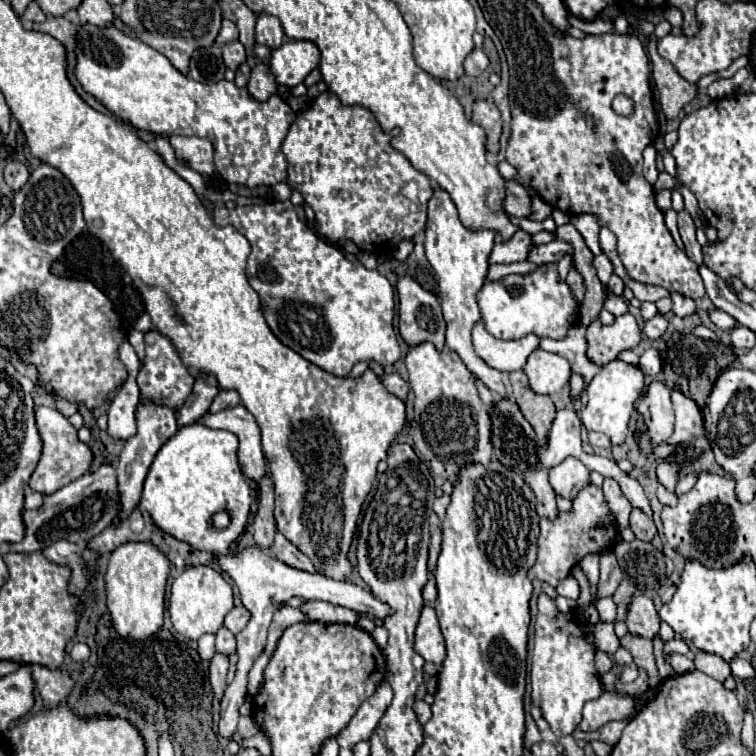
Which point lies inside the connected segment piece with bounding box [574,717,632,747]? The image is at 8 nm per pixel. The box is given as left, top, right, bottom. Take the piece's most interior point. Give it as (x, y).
(610, 733)

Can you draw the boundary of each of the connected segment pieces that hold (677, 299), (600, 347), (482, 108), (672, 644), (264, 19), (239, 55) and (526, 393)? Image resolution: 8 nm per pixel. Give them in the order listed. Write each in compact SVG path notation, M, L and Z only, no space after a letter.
M672 293L672 311L678 315L678 317L690 317L696 313L696 303L690 299L690 297L684 297L684 295L678 295L678 293Z
M632 313L614 317L612 325L602 325L594 319L586 329L586 357L598 367L608 365L626 349L634 349L642 339L642 331Z
M476 101L472 121L480 123L486 129L486 149L496 155L500 151L500 135L502 135L502 117L498 107L492 101Z
M672 639L668 643L664 643L664 659L668 661L672 653L682 653L686 655L688 653L688 645L684 643L684 639Z
M258 15L256 43L258 45L266 45L270 49L278 49L278 47L282 47L284 41L286 41L286 35L284 35L284 29L282 29L278 17Z
M240 41L236 43L228 43L222 47L222 55L224 55L224 63L228 69L236 71L244 61L246 61L246 49Z
M512 371L510 373L510 383L512 383L512 395L524 415L524 419L532 425L532 429L538 435L538 443L544 443L548 435L548 427L552 425L552 419L556 415L554 403L548 395L536 395L528 387L528 377L522 371Z

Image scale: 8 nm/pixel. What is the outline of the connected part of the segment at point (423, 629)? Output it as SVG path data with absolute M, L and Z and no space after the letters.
M424 607L418 627L416 627L416 651L426 659L436 665L442 665L446 659L446 647L444 647L444 637L438 627L438 619L432 607Z

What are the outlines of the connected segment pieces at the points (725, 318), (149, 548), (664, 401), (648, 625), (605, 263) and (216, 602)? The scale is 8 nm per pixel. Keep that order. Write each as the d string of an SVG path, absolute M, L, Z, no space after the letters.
M710 311L710 319L712 319L712 323L714 323L718 329L724 329L724 331L734 329L734 327L738 325L736 319L732 319L732 315L728 315L728 313L724 313L724 311Z
M124 543L112 551L106 571L106 595L112 623L120 635L144 639L160 631L164 619L164 589L168 573L168 557L152 543Z
M654 379L646 387L644 397L638 401L638 413L644 417L648 435L654 445L662 445L672 435L674 411L670 401L670 389L664 383Z
M646 595L632 599L626 625L628 625L628 633L636 637L654 637L654 633L658 633L660 617L654 609L654 603Z
M596 255L594 261L592 261L592 265L594 265L596 273L598 273L598 279L606 285L608 279L610 279L610 275L612 275L612 263L610 263L610 259L606 255Z
M206 565L190 567L182 575L178 575L172 583L170 605L168 605L170 619L172 619L174 629L188 639L198 641L206 633L216 633L222 627L224 617L228 615L228 611L232 607L234 607L232 605L232 587L212 567L206 567Z

